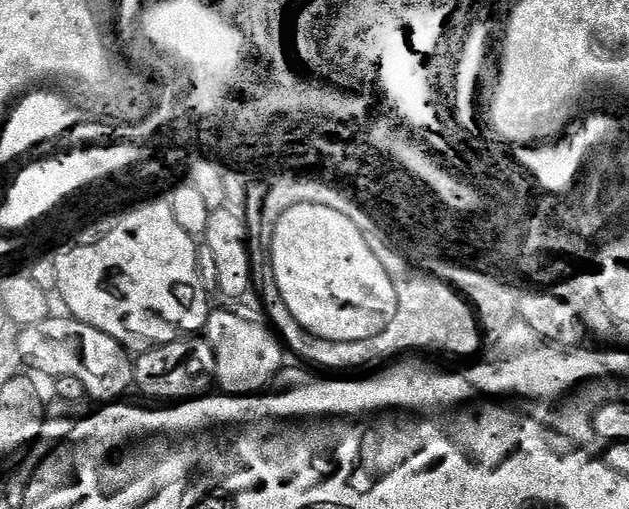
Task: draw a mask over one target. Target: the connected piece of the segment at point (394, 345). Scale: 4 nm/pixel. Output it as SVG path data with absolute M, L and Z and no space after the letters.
M369 236L367 246L371 246L375 258L383 262L383 270L391 273L395 286L397 309L395 318L387 322L387 330L383 330L375 338L359 342L331 342L327 338L319 338L319 334L311 334L311 330L303 327L299 318L295 318L295 314L287 310L287 302L283 302L283 294L279 294L279 286L275 282L263 282L259 296L265 303L268 323L290 353L293 351L299 359L306 360L317 368L330 368L333 371L330 373L345 374L348 373L345 372L348 368L365 368L376 360L385 360L388 356L397 356L412 348L434 348L437 352L450 352L453 356L474 355L473 357L482 351L483 332L474 309L464 296L444 283L441 285L433 274L415 273L412 267L401 264L401 260L395 259L393 252L389 252L388 246L376 236Z

